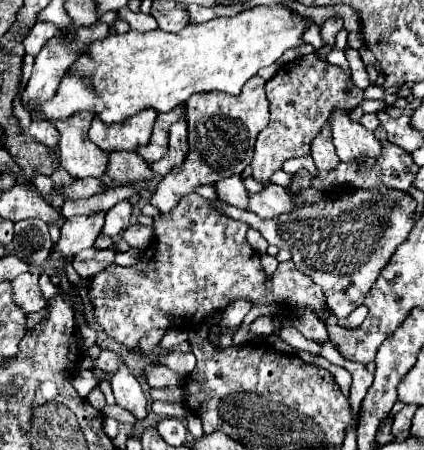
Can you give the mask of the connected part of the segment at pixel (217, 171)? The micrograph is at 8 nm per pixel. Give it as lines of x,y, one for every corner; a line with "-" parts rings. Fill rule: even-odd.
254,75
244,85
238,97
220,91
208,91
196,93
186,101
190,153
186,161
180,167
172,169
156,187
152,195
152,205
160,213
170,213
170,209
174,209
174,205
178,205
182,197
194,193
196,187
216,183
230,175
238,175
244,171
244,167
250,165
254,155
254,137
268,125
268,101
264,85
266,79

